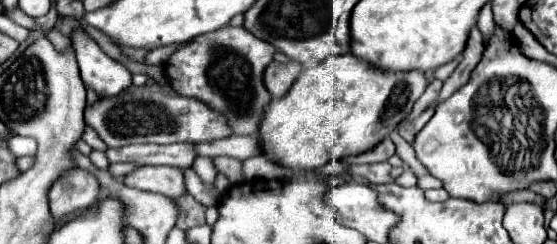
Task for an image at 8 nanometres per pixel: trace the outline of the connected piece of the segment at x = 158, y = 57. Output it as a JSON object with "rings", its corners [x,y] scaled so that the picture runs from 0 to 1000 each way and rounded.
{"rings":[[[318,180],[318,189],[293,189],[293,197],[285,197],[285,205],[275,205],[271,221],[264,221],[260,254],[264,254],[264,262],[275,262],[275,270],[289,270],[289,262],[296,262],[296,254],[303,246],[303,230],[314,221],[325,189],[332,189],[332,180]]]}

